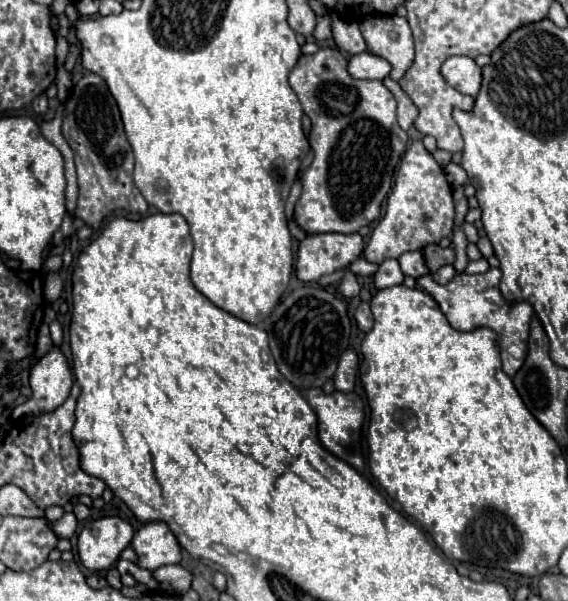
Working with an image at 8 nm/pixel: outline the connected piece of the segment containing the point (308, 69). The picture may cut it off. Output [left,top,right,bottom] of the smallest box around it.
[289,48,407,234]

